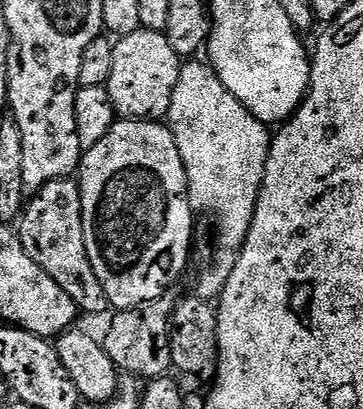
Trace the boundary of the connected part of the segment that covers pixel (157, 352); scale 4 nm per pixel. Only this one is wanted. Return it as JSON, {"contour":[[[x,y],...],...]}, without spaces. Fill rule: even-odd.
{"contour":[[[170,292],[162,298],[136,306],[134,310],[119,310],[112,315],[113,323],[110,324],[105,338],[103,337],[103,345],[107,356],[114,361],[119,371],[128,372],[137,380],[164,378],[170,373],[173,357],[169,327],[179,301],[178,295],[175,295],[176,293]]]}

